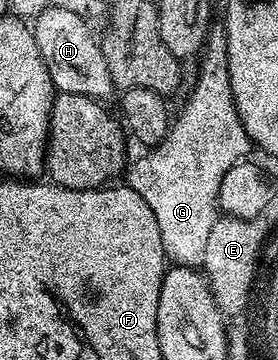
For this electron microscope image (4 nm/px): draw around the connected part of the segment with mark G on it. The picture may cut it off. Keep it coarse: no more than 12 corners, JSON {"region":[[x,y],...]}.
{"region":[[211,26],[194,92],[124,171],[171,264],[202,267],[252,144]]}

